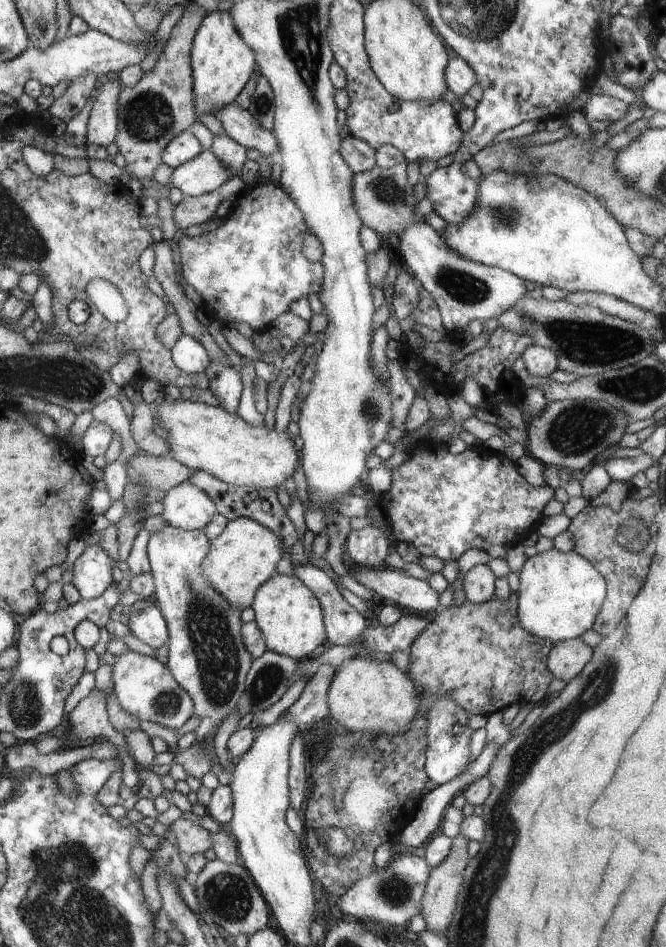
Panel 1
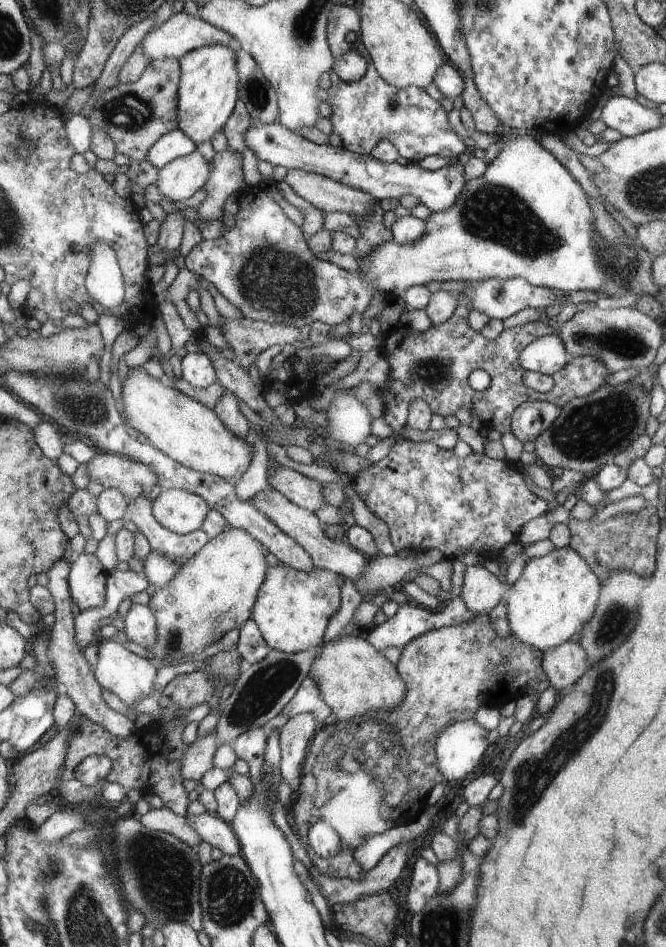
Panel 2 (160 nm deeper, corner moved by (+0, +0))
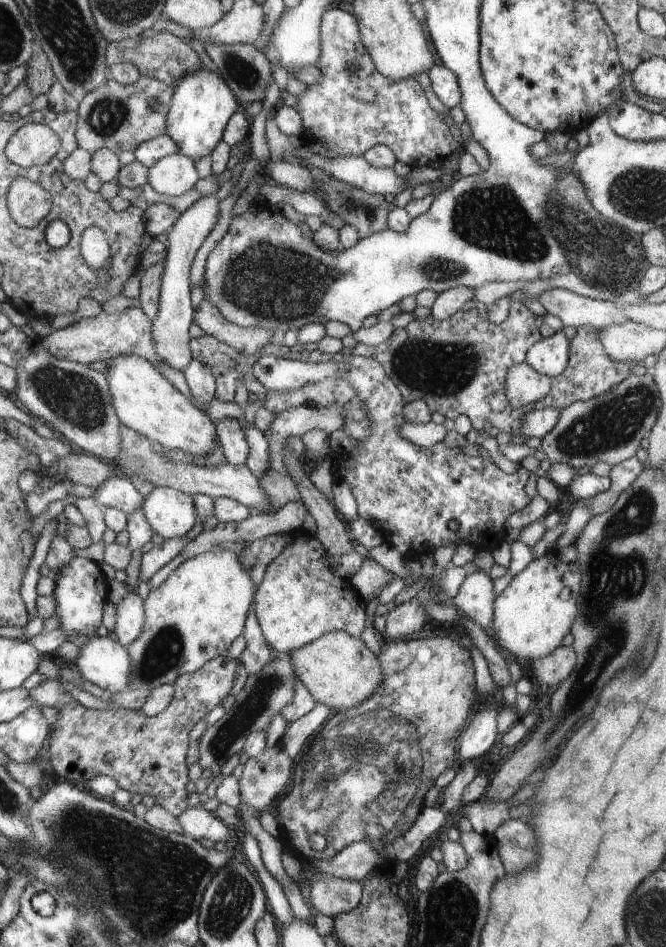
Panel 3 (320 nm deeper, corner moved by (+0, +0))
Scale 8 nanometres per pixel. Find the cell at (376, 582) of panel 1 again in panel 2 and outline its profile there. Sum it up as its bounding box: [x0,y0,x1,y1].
[251,488,370,582]

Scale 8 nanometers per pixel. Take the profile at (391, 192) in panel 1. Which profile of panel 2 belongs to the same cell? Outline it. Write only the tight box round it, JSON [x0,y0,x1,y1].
[284,169,381,219]

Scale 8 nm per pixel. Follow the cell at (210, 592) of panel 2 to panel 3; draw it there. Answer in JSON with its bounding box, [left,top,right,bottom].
[125,550,256,690]

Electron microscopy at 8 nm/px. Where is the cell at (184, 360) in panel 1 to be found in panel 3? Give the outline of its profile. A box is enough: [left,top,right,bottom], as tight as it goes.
[182,360,217,403]

